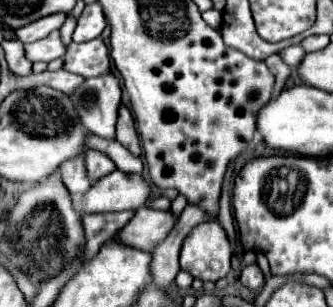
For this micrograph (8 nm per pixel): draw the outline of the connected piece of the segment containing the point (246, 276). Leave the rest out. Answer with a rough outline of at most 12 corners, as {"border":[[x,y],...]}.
{"border":[[257,264],[245,266],[239,280],[249,290],[259,290],[265,282]]}

